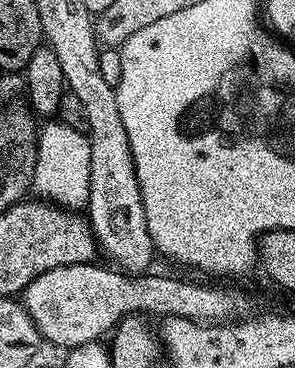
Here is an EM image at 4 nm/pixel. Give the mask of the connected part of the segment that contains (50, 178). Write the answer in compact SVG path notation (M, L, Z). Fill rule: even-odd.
M46 121L38 133L38 156L33 190L43 200L63 209L85 208L90 192L90 140L83 132L61 121Z

